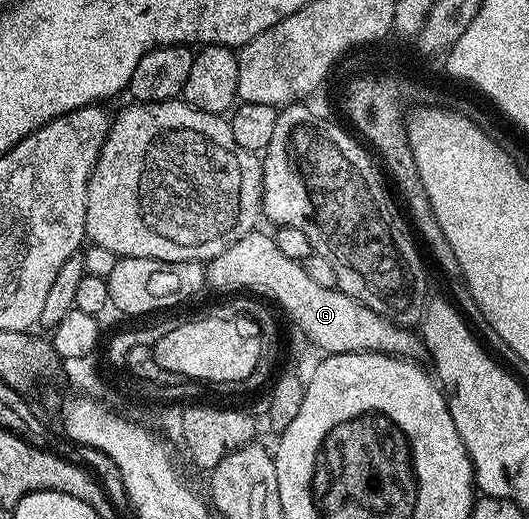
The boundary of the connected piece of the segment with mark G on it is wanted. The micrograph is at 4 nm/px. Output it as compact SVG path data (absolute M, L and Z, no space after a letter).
M262 229L251 231L236 241L236 245L209 260L206 278L211 288L214 286L230 291L226 293L249 293L266 301L275 299L294 318L295 325L326 355L378 351L382 355L414 357L418 347L420 351L419 336L411 328L385 319L343 291L316 285L316 281L308 277L305 266L297 259L284 257L276 246L273 234L265 235Z

